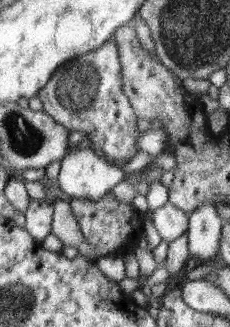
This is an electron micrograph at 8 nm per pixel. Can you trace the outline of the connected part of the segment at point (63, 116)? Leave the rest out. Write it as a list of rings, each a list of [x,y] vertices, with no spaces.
[[[107,40],[93,52],[85,52],[83,56],[67,60],[67,64],[59,64],[53,80],[37,94],[41,102],[45,102],[45,112],[59,120],[59,126],[63,126],[67,132],[85,132],[91,146],[111,162],[133,158],[139,152],[135,142],[141,136],[135,128],[139,118],[121,90],[119,62],[121,58],[117,44]]]

